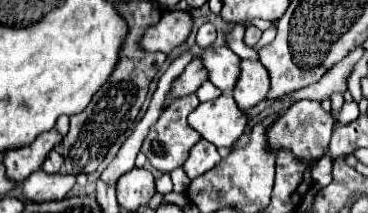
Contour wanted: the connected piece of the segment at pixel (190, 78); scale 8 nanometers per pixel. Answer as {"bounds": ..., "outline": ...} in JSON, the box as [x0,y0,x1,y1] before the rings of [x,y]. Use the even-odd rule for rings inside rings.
{"bounds":[170,57,208,99],"outline":[[[194,57],[186,65],[184,73],[174,81],[174,91],[170,91],[170,99],[176,99],[178,95],[190,95],[190,93],[194,93],[206,79],[208,79],[208,73],[206,73],[206,69],[202,65],[202,59]]]}

